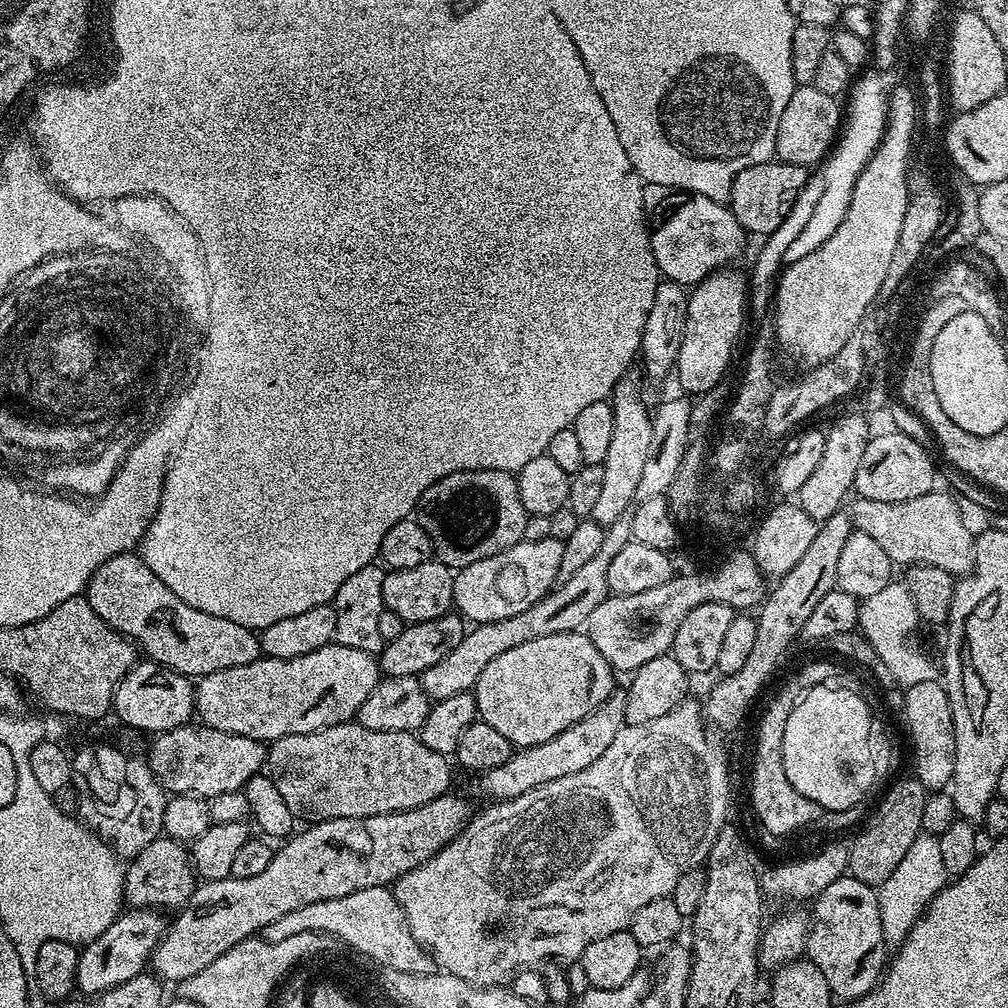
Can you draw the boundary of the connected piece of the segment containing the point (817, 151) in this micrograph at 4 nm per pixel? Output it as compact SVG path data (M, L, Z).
M814 84L798 86L794 90L794 94L790 94L790 102L786 102L786 110L782 110L782 118L778 122L775 159L786 164L819 165L832 151L832 145L835 144L837 136L840 135L841 123L842 104L837 97L822 94L821 90L816 88Z

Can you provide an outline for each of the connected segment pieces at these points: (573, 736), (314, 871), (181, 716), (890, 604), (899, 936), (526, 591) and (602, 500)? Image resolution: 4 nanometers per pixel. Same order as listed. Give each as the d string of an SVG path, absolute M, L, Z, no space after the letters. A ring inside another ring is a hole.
M613 691L590 714L586 714L574 726L562 730L550 742L542 742L538 746L530 746L513 751L512 756L502 766L494 770L479 773L480 792L484 796L492 796L493 801L513 800L538 786L546 786L546 782L554 782L554 778L566 778L570 774L578 774L578 770L586 770L586 766L594 766L598 758L614 742L618 730L625 726L626 695L623 691Z
M447 794L404 812L374 814L373 817L330 818L309 823L305 832L297 831L273 851L272 861L262 874L254 877L229 876L226 880L197 883L191 898L173 915L176 917L171 917L167 931L157 941L150 957L151 971L161 981L183 982L198 974L198 970L206 970L206 966L210 966L214 958L226 954L226 950L230 950L238 942L263 933L264 928L270 926L270 922L278 922L282 914L298 910L298 906L310 906L310 902L322 902L330 898L346 898L346 894L354 894L358 890L395 885L402 874L422 866L422 862L434 858L438 850L454 842L454 838L458 838L473 815L474 807L472 808L470 801Z
M138 662L118 682L112 695L112 712L128 728L159 734L183 728L193 719L196 707L194 684L189 677L161 668L159 664Z
M893 580L877 594L867 596L861 601L857 620L859 631L871 642L879 658L889 667L890 674L893 674L896 682L904 688L935 679L936 676L931 662L920 654L917 646L909 640L909 635L919 622L916 603L903 581Z
M921 834L910 842L902 862L878 886L880 913L882 914L882 934L888 946L899 946L908 936L908 931L916 925L928 903L949 883L950 877L946 865L942 863L942 849L938 847L939 835Z
M547 536L541 540L519 540L514 546L502 550L497 556L482 558L470 566L459 569L454 576L454 598L452 599L455 611L463 616L465 621L473 625L498 622L502 618L514 618L514 614L522 614L530 610L541 600L547 592L552 591L560 575L562 566L562 550L564 542Z
M628 378L621 380L610 397L614 412L614 435L610 437L610 450L607 451L603 462L602 491L591 514L591 519L597 520L602 526L612 524L633 507L638 481L642 479L642 470L646 463L646 454L650 454L652 437L650 408L648 410L644 405L639 390L631 384L630 380Z

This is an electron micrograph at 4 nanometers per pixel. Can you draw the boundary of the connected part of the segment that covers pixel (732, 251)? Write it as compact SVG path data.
M657 184L647 185L647 219L650 221L648 241L660 268L661 277L673 280L685 286L701 284L711 272L723 269L731 260L736 260L744 252L744 227L734 218L731 207L727 203L711 200L702 194L682 192L679 190L666 190Z

